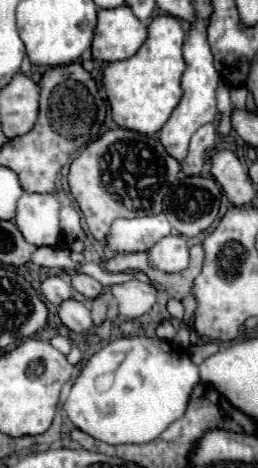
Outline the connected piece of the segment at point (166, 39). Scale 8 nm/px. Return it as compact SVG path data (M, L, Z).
M155 16L147 26L147 38L135 56L113 62L103 72L103 88L111 106L111 118L119 128L127 128L139 134L153 136L171 116L183 90L179 88L179 76L183 74L183 40L185 32L181 22L173 16Z

